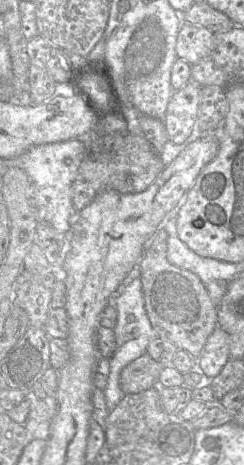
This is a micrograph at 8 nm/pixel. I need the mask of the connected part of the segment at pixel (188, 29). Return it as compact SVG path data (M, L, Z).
M185 23L180 27L176 52L192 66L201 62L212 51L215 34L201 25Z

